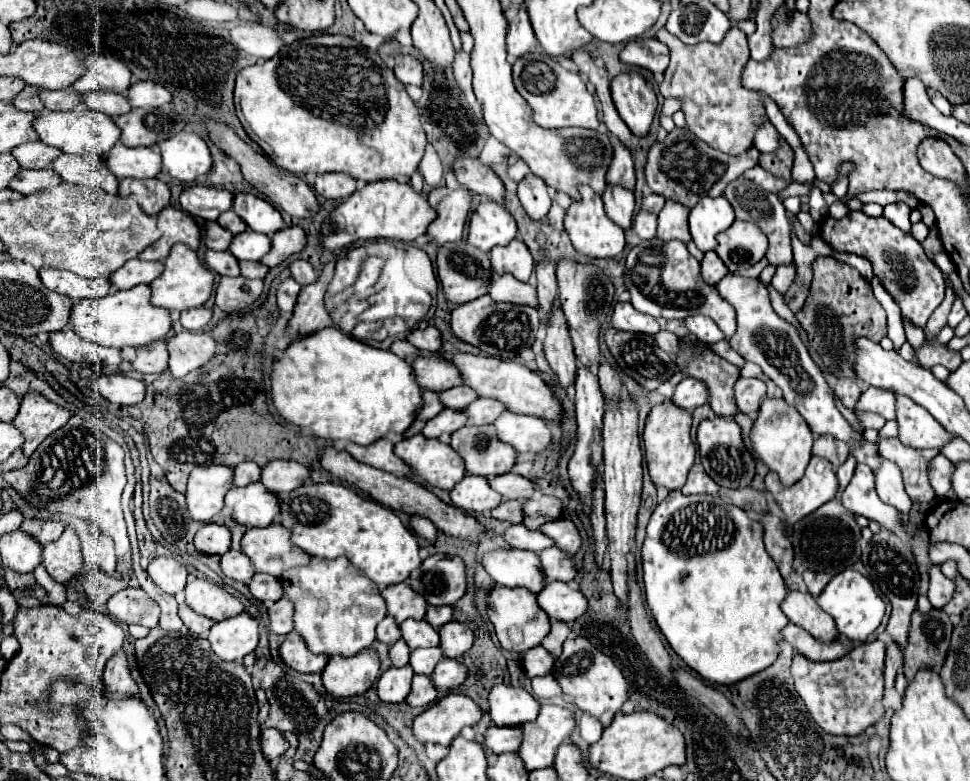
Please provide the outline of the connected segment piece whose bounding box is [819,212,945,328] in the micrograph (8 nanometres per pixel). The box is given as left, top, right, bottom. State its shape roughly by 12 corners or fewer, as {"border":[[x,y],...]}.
{"border":[[827,216],[819,236],[873,264],[907,322],[925,328],[943,272],[883,216]]}

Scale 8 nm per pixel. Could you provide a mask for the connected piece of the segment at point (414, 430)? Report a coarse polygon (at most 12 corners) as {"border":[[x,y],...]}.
{"border":[[423,392],[423,408],[403,438],[419,434],[425,422],[443,410],[437,394]]}

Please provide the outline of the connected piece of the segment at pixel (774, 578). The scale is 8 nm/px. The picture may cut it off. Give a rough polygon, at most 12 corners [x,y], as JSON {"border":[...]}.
{"border":[[663,500],[641,548],[675,654],[731,686],[771,666],[787,596],[763,528]]}

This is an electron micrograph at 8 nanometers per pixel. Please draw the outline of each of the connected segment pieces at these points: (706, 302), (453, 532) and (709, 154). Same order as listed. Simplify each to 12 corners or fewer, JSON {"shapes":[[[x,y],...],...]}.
{"shapes":[[[683,242],[631,248],[625,288],[653,318],[705,314],[725,340],[733,306]],[[327,446],[323,468],[391,510],[429,518],[447,536],[487,530],[409,478]],[[667,134],[649,150],[651,192],[693,208],[721,196],[759,150],[727,156]]]}

